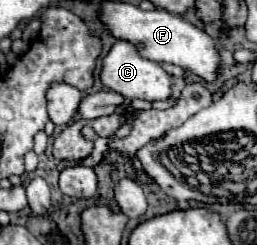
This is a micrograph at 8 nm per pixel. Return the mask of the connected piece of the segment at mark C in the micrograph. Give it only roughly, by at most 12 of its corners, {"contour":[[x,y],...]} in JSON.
{"contour":[[130,41],[102,63],[102,85],[126,99],[170,99],[172,77]]}

